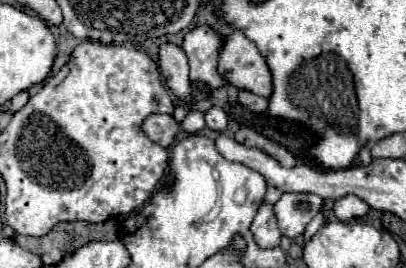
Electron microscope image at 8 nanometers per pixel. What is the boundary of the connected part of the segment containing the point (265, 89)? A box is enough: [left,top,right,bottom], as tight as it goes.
[218,32,272,98]

